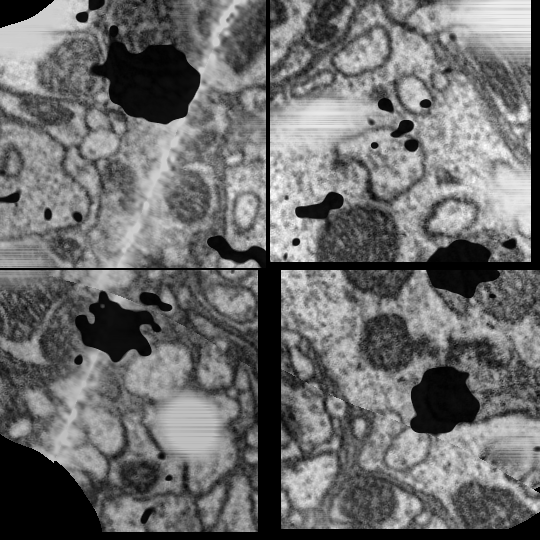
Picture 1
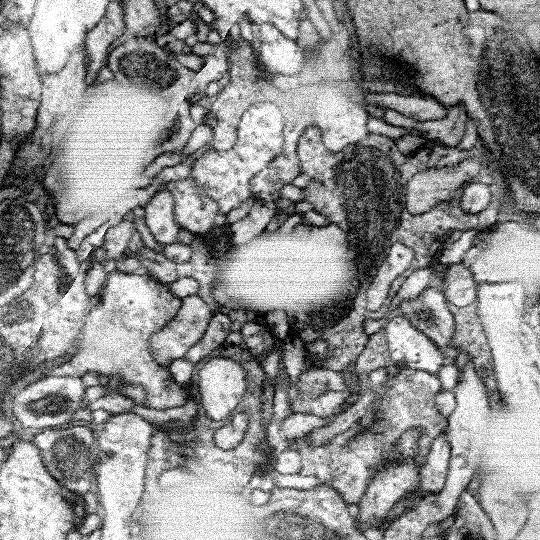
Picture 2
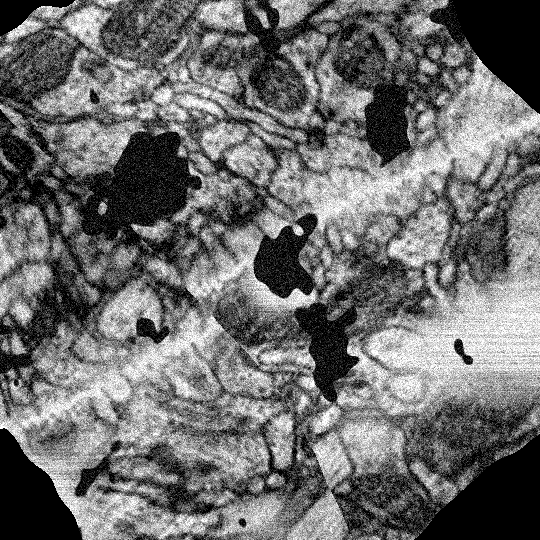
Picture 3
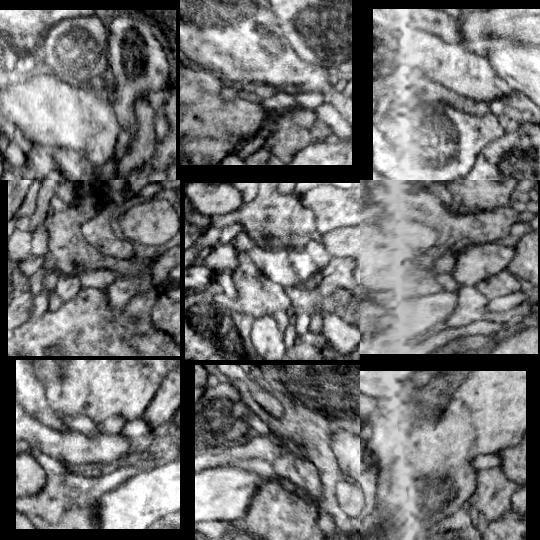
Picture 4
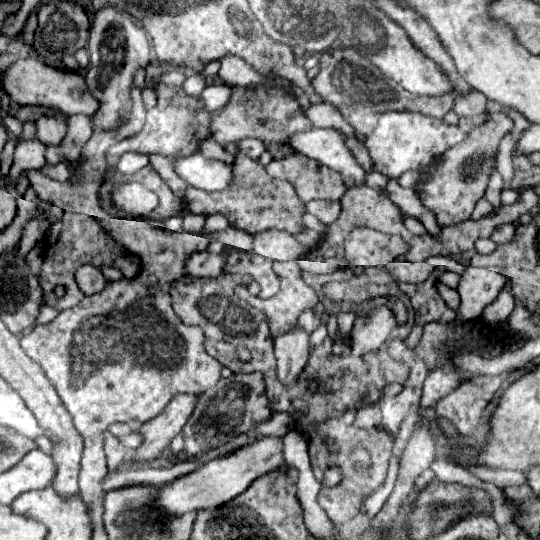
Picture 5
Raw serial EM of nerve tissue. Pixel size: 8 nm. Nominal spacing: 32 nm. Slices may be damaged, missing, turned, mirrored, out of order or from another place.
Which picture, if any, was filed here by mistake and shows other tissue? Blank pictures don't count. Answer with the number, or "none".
1

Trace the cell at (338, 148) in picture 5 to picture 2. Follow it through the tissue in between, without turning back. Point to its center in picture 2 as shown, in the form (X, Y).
(160, 211)

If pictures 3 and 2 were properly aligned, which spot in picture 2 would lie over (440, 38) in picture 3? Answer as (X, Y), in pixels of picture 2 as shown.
(162, 11)

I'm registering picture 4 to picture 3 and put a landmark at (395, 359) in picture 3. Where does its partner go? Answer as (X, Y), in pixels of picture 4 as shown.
(352, 466)

